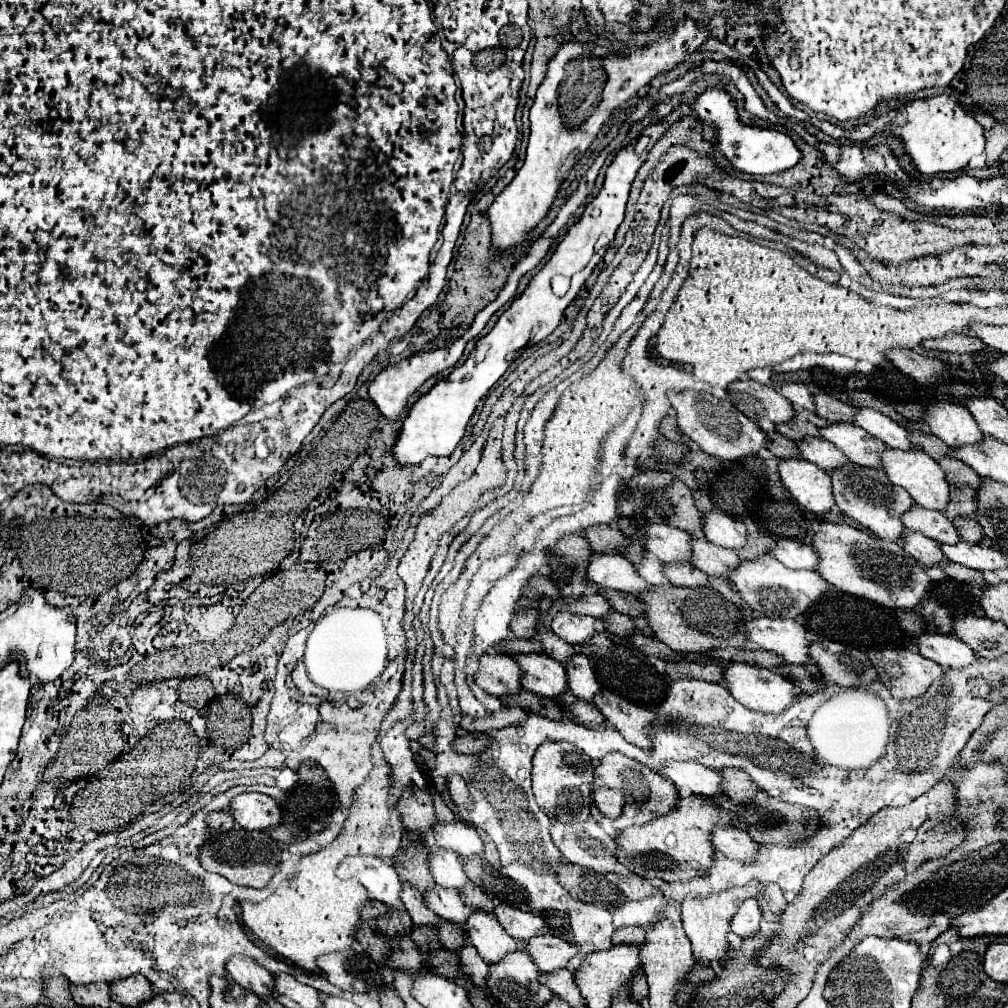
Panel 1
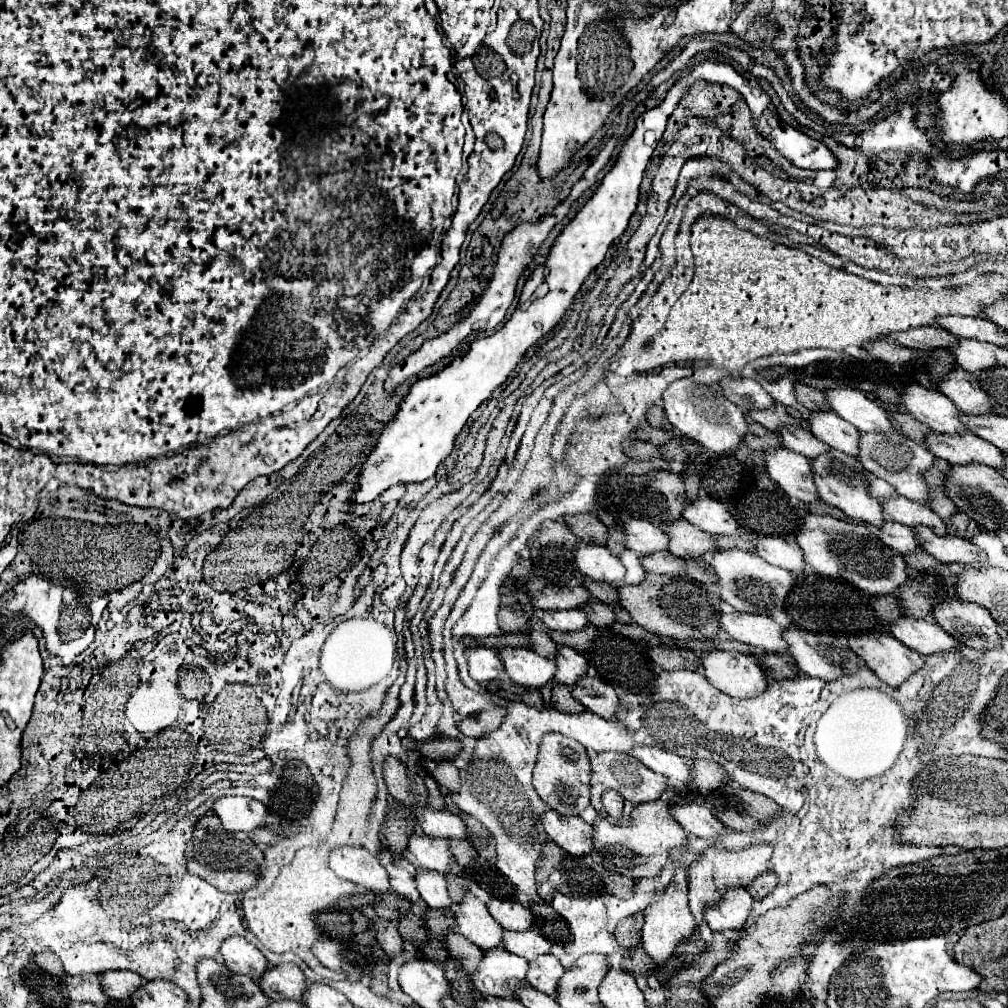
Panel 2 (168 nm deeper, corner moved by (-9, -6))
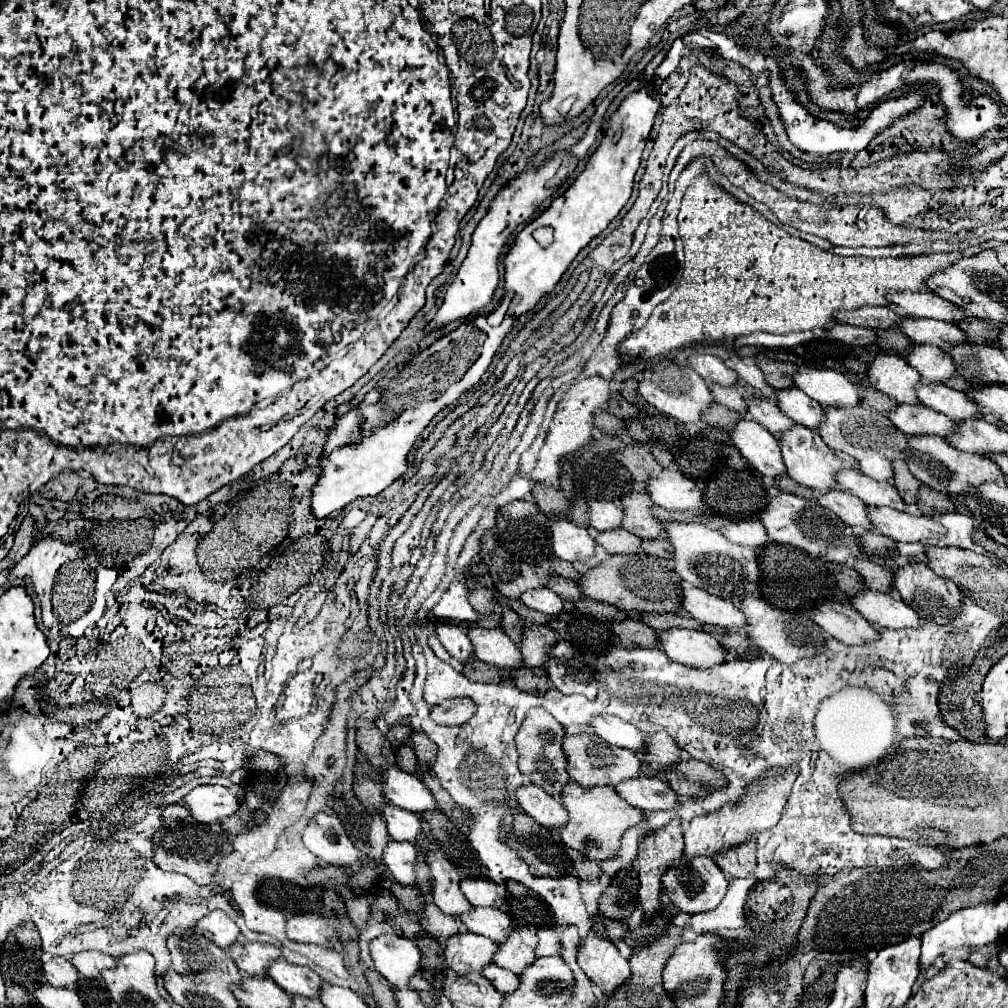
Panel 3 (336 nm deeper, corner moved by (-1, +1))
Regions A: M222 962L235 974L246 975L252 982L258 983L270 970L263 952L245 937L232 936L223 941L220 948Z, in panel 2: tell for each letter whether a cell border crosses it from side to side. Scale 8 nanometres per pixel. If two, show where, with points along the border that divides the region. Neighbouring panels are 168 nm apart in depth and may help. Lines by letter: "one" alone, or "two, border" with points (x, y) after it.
A: one

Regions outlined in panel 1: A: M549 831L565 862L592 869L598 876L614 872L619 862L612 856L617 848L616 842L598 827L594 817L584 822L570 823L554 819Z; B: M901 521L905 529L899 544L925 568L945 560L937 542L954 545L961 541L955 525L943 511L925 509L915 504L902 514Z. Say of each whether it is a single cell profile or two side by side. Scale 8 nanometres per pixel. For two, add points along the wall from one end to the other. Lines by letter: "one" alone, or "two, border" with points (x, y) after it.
A: one
B: two, border (905, 528), (922, 532), (936, 542)

